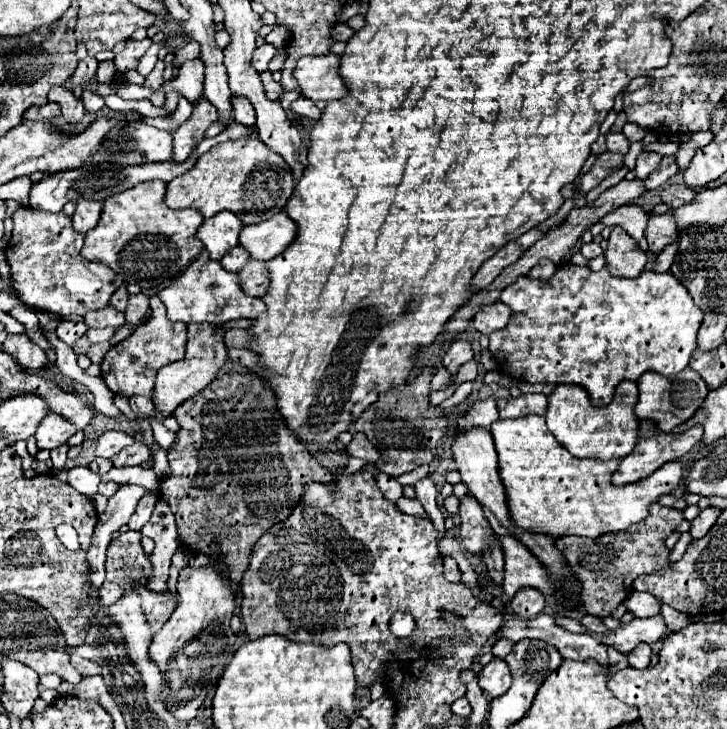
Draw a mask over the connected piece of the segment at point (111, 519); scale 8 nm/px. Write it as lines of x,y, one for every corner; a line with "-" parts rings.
118,485
116,493
108,499
108,507
98,519
92,545
86,555
92,569
92,575
90,575
92,587
100,589
100,585
104,583
106,547
112,541
114,531
118,531
122,525
130,521
130,515
136,511
136,505
144,495
146,495
146,489
140,485

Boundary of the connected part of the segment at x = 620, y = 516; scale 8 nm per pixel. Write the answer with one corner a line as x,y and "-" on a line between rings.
544,417
500,419
492,425
492,437
514,525
552,537
598,537
610,531
626,531
630,525
646,519
652,503
662,495
676,491
684,475
684,463
672,461
646,479
628,485
614,485
610,477
618,469
620,459
598,461
574,457
548,431

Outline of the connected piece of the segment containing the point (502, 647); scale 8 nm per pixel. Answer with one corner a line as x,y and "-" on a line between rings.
498,639
494,645
492,645
492,653
496,655
496,657
506,657
510,651
512,651
512,641
508,641
508,639

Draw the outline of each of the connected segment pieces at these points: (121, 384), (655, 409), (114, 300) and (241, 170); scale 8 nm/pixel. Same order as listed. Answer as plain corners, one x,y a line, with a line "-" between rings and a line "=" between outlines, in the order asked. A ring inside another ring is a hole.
154,295
150,297
150,315
136,327
136,331
126,337
122,343
114,345
100,369
102,369
102,379
106,381
108,389
122,395
122,397
134,397
142,395
152,399
154,397
154,377
156,371
164,365
170,365
174,361
180,361
186,355
186,325
182,323
172,323
166,317
166,307
162,305
160,297
-
130,357
136,357
138,361
132,363
=
690,367
676,373
674,377
664,377
656,371
646,371
638,379
638,389
640,389
640,397
638,397
638,405
634,409
638,419
652,419
658,423
658,427
662,431
672,431
680,423
688,421
708,395
708,385
=
120,287
112,297
110,297
110,305
114,307
114,309
120,309
120,311
124,311
128,304
129,295
127,289
124,287
=
244,137
212,147
190,171
172,179
166,191
166,205
170,209
192,207
204,217
212,217
228,209
236,213
242,223
254,225
284,211
292,191
294,179
286,161
268,149
258,137

